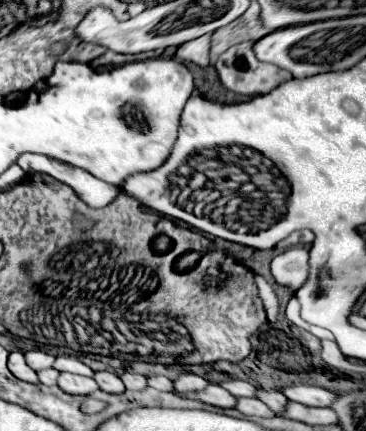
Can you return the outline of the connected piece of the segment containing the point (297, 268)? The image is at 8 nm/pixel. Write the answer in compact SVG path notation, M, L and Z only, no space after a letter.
M295 246L275 256L271 262L271 274L275 278L275 284L295 294L309 278L309 250Z

